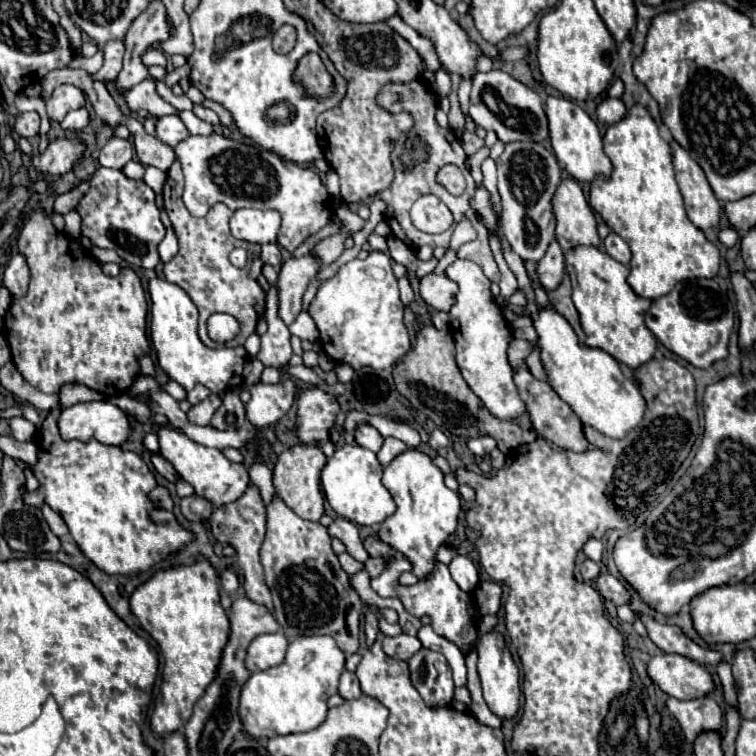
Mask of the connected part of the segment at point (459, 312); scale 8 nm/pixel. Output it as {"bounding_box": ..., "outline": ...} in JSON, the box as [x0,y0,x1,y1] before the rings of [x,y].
{"bounding_box":[445,260,527,420],"outline":[[[455,260],[453,264],[447,266],[445,274],[459,286],[455,304],[449,310],[449,314],[451,314],[451,334],[455,338],[455,352],[457,352],[455,360],[463,380],[481,398],[481,402],[493,416],[501,420],[515,420],[523,416],[527,412],[527,406],[521,400],[519,390],[513,382],[515,368],[511,366],[507,356],[513,336],[499,304],[491,296],[489,278],[471,260]]]}

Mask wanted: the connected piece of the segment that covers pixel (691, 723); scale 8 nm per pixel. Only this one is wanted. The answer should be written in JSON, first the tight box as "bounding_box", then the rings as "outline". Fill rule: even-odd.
{"bounding_box":[667,696,723,742],"outline":[[[701,696],[695,700],[667,700],[667,710],[677,720],[683,736],[693,742],[703,730],[719,730],[723,724],[723,710],[711,696]]]}

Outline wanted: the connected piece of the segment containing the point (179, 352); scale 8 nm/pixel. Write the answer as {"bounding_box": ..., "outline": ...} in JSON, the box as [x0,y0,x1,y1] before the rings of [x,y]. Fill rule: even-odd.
{"bounding_box":[149,278,247,392],"outline":[[[153,278],[149,282],[149,296],[151,342],[157,350],[159,366],[171,380],[179,382],[185,390],[191,390],[195,384],[203,384],[211,392],[225,392],[243,384],[243,366],[247,362],[245,348],[207,348],[197,334],[197,308],[181,286],[171,284],[165,278]]]}

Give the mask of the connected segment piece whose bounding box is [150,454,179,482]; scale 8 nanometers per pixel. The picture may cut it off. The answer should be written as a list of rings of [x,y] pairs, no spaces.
[[[150,454],[150,460],[155,471],[165,477],[170,482],[176,482],[179,476],[172,464],[165,460],[160,454]]]

